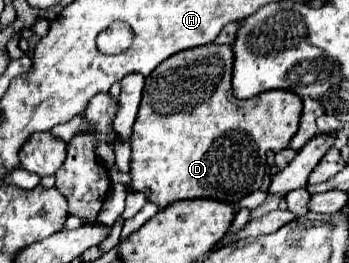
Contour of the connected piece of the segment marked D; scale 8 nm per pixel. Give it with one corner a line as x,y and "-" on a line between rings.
206,44
206,46
196,46
194,50
182,50
182,54
174,54
174,58
168,58
166,62
162,62
162,66
158,66
146,78
140,112
138,112
138,118
134,122
134,130
132,130
132,138
130,138
132,158
130,158
130,172
128,174
130,174
130,190
132,192
142,192
142,194
148,196
150,202
164,208
172,202
194,200
194,198
214,198
214,200
224,200
226,204
236,204
244,196
248,196
250,192
260,190
264,174
266,174
266,154
268,152
280,152
282,148
288,146
288,142
292,140
292,136
294,136
294,132
298,130
298,124
300,124
302,100
288,90
270,90
270,92
262,92
260,96
256,96
252,100
238,102
238,98
234,98
234,94
232,94
230,76
232,76
232,50
230,50
230,46

